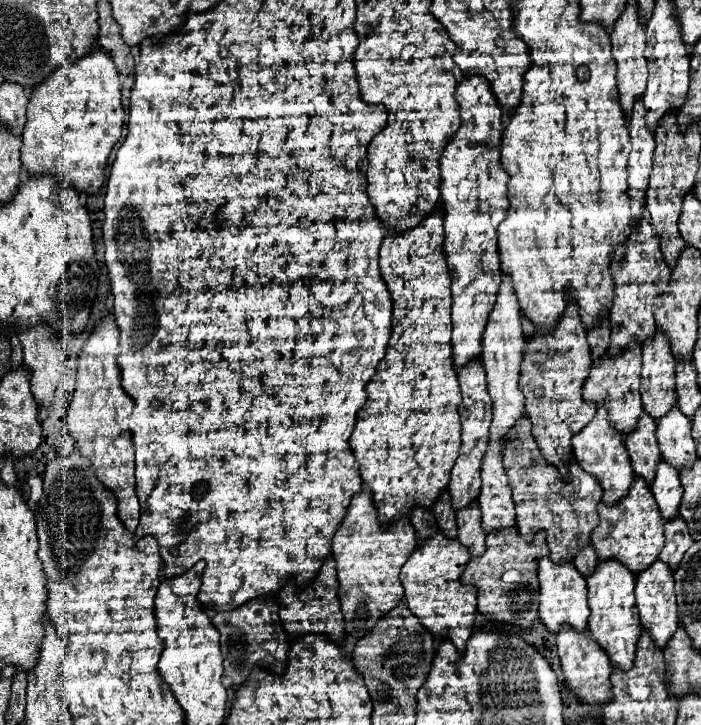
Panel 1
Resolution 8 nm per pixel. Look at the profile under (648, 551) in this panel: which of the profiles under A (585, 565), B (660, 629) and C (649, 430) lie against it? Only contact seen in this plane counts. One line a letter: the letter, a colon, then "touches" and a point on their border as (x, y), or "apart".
A: touches (595, 553)
B: touches (647, 567)
C: touches (643, 479)

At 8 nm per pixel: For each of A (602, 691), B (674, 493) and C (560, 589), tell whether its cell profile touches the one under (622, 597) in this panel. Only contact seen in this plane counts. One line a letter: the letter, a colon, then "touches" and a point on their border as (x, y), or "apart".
A: touches (601, 648)
B: apart
C: touches (587, 604)

